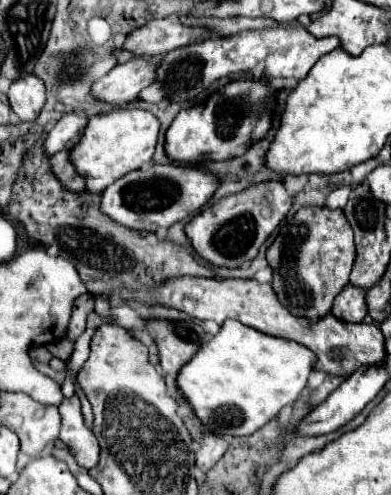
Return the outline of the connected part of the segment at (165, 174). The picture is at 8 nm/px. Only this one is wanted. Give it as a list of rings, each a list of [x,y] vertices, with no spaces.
[[[177,163],[167,165],[149,165],[147,169],[131,171],[123,175],[115,183],[111,183],[103,191],[101,211],[105,211],[113,221],[137,229],[137,231],[157,231],[169,229],[173,223],[189,219],[195,215],[203,205],[211,201],[219,187],[219,179],[199,167],[183,167]]]

